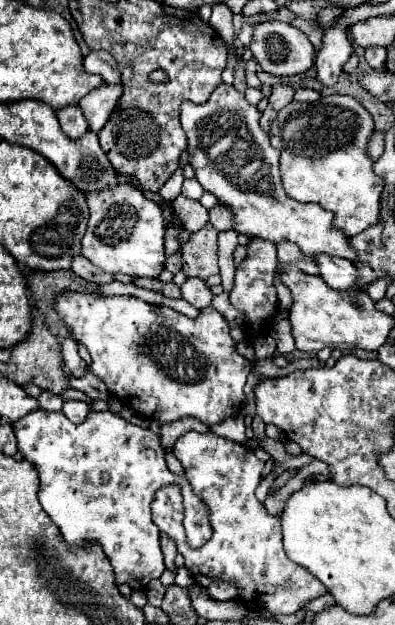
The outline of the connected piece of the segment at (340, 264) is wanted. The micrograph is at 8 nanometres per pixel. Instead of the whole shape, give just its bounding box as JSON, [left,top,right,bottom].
[313,254,357,290]

